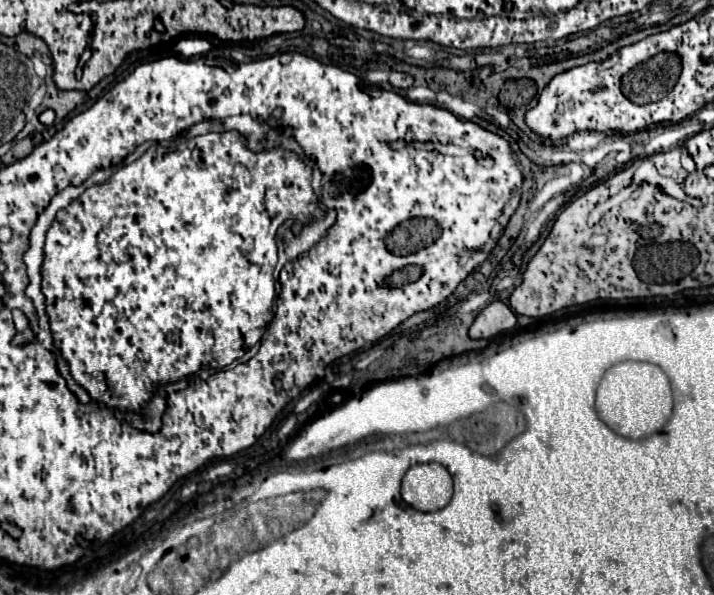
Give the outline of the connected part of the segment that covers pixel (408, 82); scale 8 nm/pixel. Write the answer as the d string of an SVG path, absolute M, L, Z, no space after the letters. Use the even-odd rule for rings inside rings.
M391 71L391 77L389 77L389 83L397 89L407 89L413 85L413 77L409 73L401 73L401 71Z

